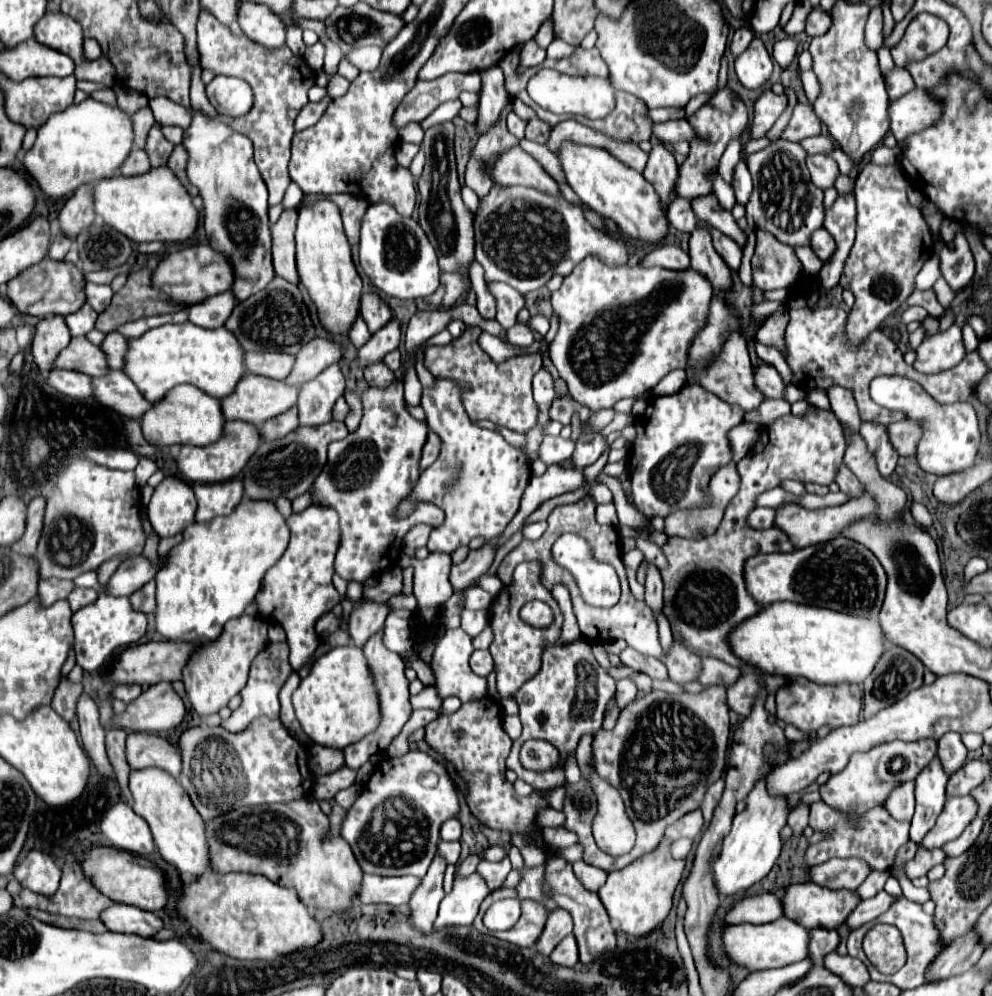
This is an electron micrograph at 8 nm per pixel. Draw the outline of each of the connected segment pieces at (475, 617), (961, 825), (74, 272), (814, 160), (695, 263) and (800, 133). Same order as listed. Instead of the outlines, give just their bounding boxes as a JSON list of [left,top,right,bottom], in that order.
[[461,609,488,636],[921,796,975,850],[7,258,87,318],[807,154,839,190],[689,226,731,290],[781,104,821,142]]

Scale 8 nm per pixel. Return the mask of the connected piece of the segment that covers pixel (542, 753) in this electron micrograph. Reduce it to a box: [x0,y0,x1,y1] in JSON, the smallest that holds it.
[519,740,561,772]

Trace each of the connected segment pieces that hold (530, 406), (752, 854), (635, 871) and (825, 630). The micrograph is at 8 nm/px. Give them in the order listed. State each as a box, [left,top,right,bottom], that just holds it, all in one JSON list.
[[423,328,541,434],[713,780,787,898],[599,838,685,936],[731,602,885,686]]

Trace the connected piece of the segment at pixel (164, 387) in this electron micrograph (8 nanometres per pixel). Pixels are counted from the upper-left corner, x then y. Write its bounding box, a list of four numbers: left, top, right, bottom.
[125,322,247,402]

